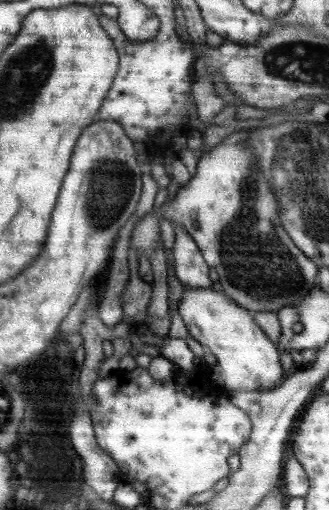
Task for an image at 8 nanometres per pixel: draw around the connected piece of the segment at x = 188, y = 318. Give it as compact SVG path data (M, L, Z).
M211 289L188 290L178 303L178 312L187 329L198 343L209 349L218 360L212 385L227 392L270 391L284 380L282 356L278 345L272 343L254 321L247 308L240 307L230 296Z

